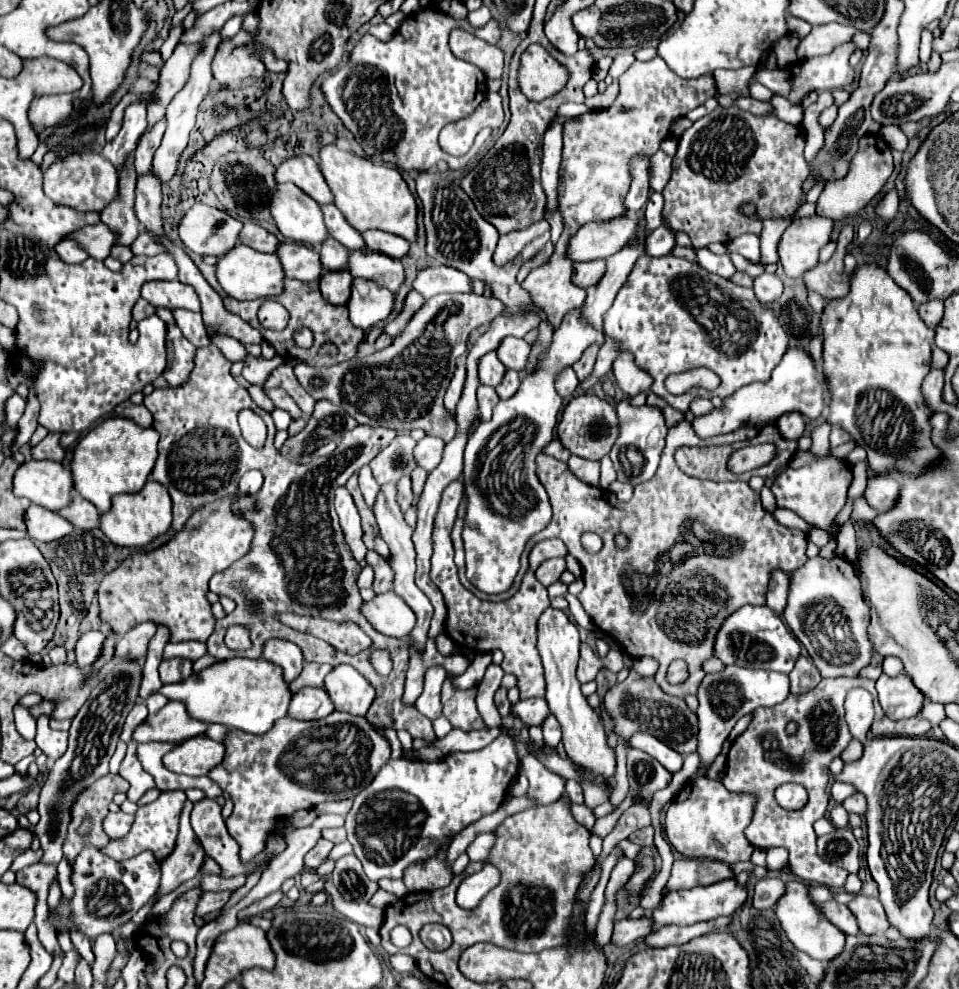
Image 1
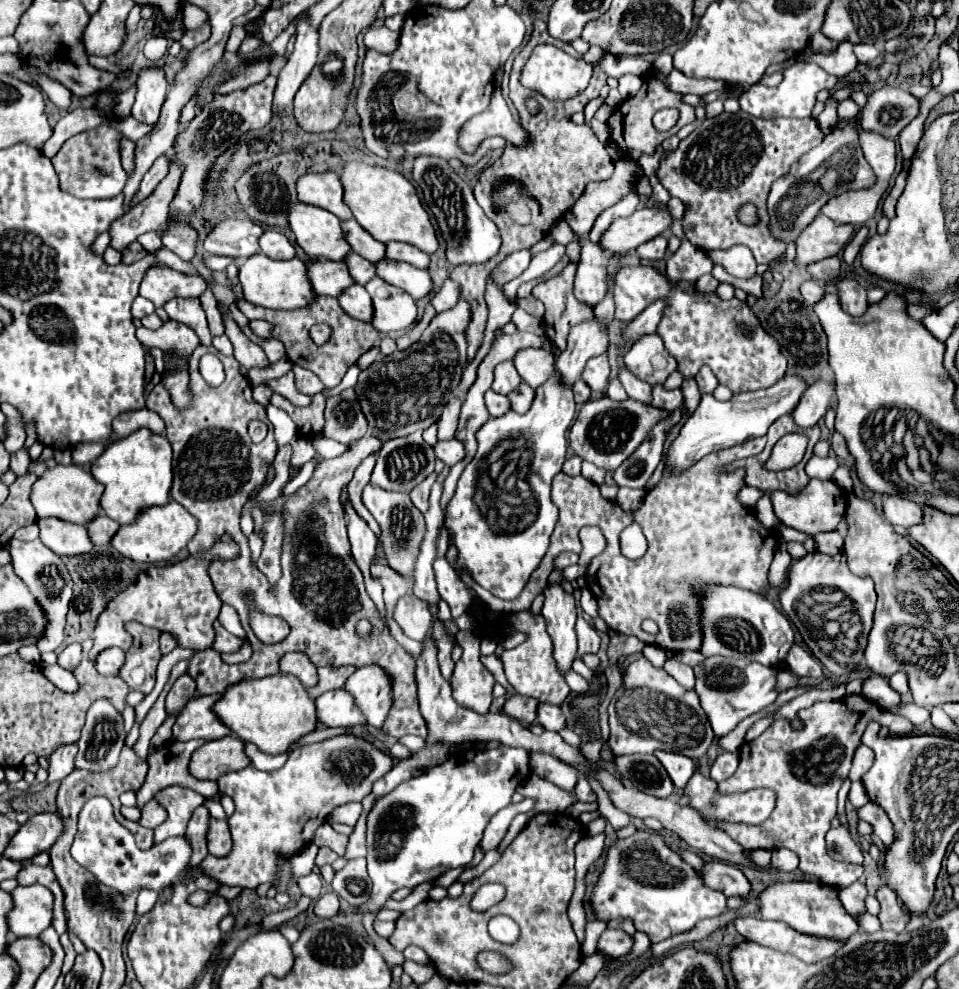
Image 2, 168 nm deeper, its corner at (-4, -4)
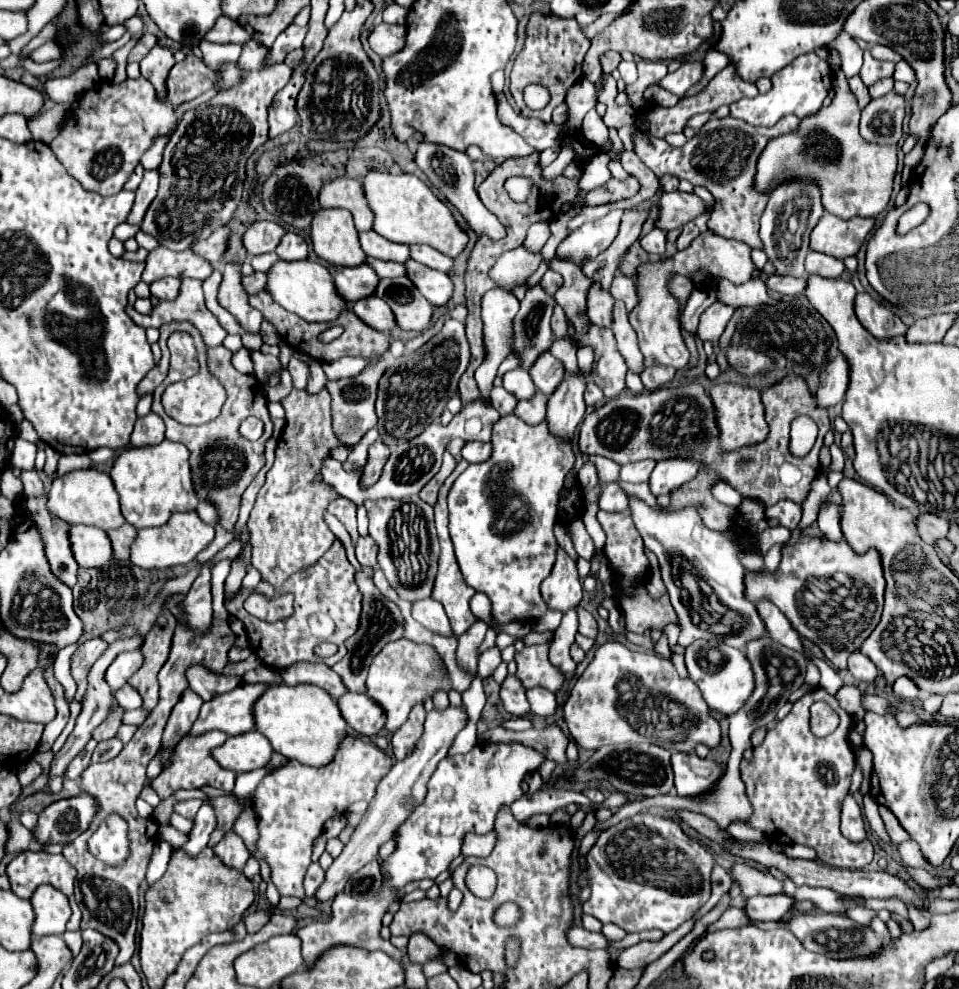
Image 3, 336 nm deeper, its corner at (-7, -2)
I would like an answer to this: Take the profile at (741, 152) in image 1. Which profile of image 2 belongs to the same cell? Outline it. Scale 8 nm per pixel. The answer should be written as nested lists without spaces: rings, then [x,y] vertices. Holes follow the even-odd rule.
[[[720,113],[714,119],[704,119],[690,137],[682,139],[674,151],[660,161],[656,175],[670,195],[690,203],[684,217],[684,233],[692,245],[710,251],[732,245],[746,245],[756,263],[770,263],[784,255],[786,245],[774,239],[768,231],[766,197],[770,185],[780,175],[790,171],[790,165],[820,145],[824,133],[816,119],[756,119],[748,113]],[[744,203],[754,203],[758,211],[756,225],[744,225],[738,219],[738,209]]]

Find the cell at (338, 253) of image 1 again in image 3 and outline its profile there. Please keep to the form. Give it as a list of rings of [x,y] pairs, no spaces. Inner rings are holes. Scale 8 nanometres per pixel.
[[[367,257],[367,265],[373,267],[375,273],[379,273],[379,277],[401,277],[405,275],[405,269],[401,263],[391,263],[391,261],[381,261],[375,257]]]

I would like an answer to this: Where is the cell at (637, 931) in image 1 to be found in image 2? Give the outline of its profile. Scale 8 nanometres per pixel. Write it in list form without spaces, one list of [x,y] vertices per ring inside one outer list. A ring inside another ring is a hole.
[[[606,929],[598,939],[598,949],[608,957],[624,957],[632,949],[632,943],[634,943],[632,937],[626,935],[624,931]]]

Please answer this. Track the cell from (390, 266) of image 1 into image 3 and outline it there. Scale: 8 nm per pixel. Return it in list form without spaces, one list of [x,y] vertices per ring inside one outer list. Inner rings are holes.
[[[407,259],[405,263],[407,277],[415,283],[415,287],[421,291],[421,295],[435,307],[445,305],[453,293],[453,283],[447,273],[427,269],[427,265],[419,265],[413,259]]]

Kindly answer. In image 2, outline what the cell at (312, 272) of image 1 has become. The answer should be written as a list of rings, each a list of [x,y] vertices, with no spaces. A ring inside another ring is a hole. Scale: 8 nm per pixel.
[[[312,261],[308,263],[308,277],[312,281],[314,293],[318,295],[340,297],[342,291],[354,285],[348,267],[342,261]]]

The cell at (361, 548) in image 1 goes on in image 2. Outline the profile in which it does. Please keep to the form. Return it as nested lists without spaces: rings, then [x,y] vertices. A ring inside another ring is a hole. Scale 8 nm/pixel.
[[[350,503],[346,505],[346,517],[348,517],[348,537],[350,537],[350,545],[352,545],[352,557],[366,577],[366,575],[370,575],[370,563],[376,555],[378,539],[370,531],[370,527],[356,515],[356,511],[350,507]]]

